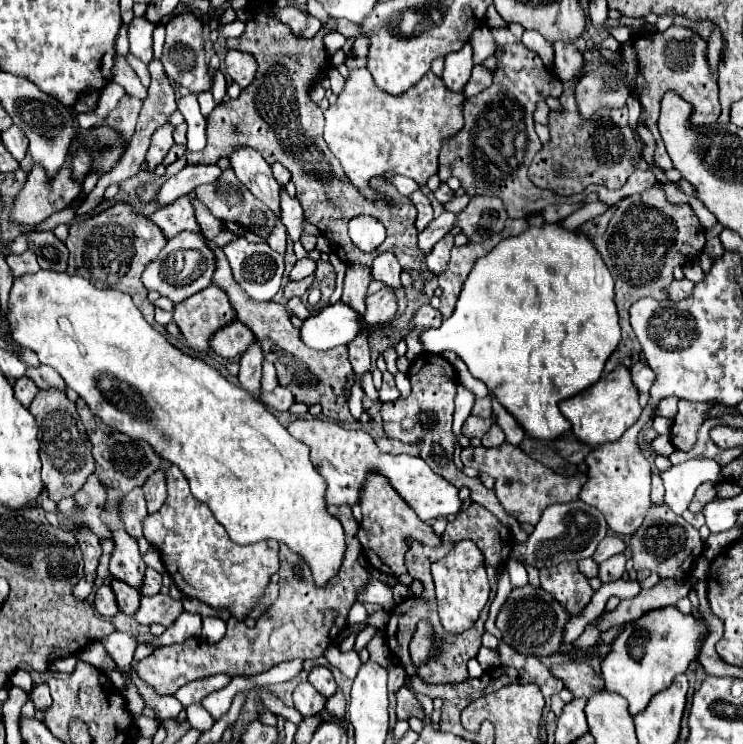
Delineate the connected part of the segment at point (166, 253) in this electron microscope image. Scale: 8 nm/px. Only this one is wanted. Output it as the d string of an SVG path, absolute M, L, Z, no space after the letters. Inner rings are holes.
M183 231L183 235L177 235L175 239L167 241L167 245L161 249L155 261L147 263L143 271L143 285L149 291L159 291L161 295L169 297L173 303L181 303L187 297L209 287L213 271L215 271L215 255L207 247L205 239L199 233Z

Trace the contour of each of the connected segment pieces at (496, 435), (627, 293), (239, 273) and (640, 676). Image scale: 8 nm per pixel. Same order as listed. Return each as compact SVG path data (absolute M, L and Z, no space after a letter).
M493 413L493 425L491 425L491 429L487 431L487 435L485 435L481 441L483 441L483 447L495 447L495 445L501 445L501 443L505 441L505 433L503 433L501 427L497 425L495 413Z
M657 183L639 195L619 201L603 215L585 221L577 233L591 239L615 279L615 305L619 311L621 341L605 363L605 375L617 365L633 367L639 361L641 347L629 323L629 307L641 297L655 297L659 301L667 299L665 287L673 281L673 269L695 261L705 247L703 225L691 205L671 205L665 199L663 185Z
M245 237L223 247L235 281L253 299L273 299L281 289L283 257L267 243L249 243Z
M671 605L643 615L633 625L625 625L623 633L613 641L613 651L601 663L605 689L625 697L629 701L629 713L635 717L657 691L671 685L675 675L687 671L689 663L697 657L703 635L707 635L705 621L695 621L693 615L683 615Z

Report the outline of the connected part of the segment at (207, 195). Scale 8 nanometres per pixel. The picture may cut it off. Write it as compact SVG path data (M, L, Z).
M225 169L215 183L197 187L197 199L199 199L201 203L205 203L205 205L209 207L209 211L211 211L217 219L233 221L233 223L237 223L237 225L241 225L241 227L245 227L245 229L259 229L259 233L263 233L265 237L269 235L271 227L273 227L275 221L277 221L275 213L273 213L267 205L263 205L261 201L257 201L257 199L235 179L233 169Z

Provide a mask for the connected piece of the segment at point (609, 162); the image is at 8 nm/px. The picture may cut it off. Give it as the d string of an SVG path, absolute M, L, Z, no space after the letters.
M565 81L563 85L567 91L561 95L561 105L563 111L555 113L551 111L549 115L549 133L551 141L543 145L539 155L535 155L531 167L529 167L529 179L543 189L551 189L559 195L571 195L581 193L587 185L603 185L607 189L619 189L625 185L625 179L635 171L633 167L633 157L643 149L643 143L635 139L631 127L629 127L629 115L627 107L619 111L599 111L593 115L593 119L585 121L581 119L575 99L573 99L573 89L577 81Z

